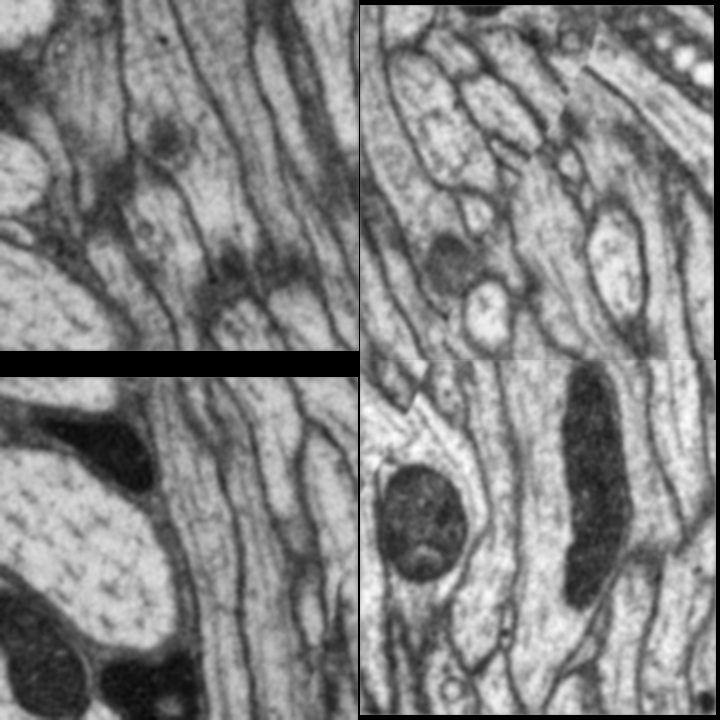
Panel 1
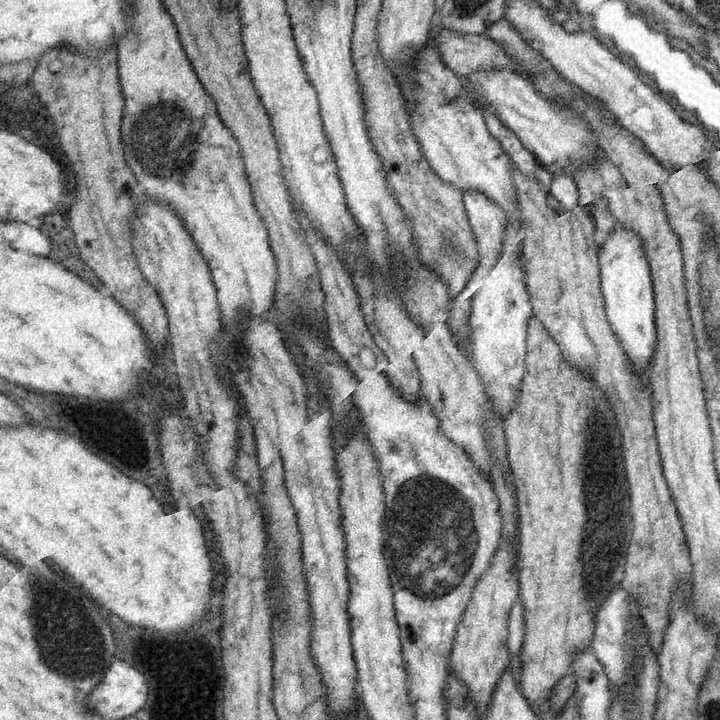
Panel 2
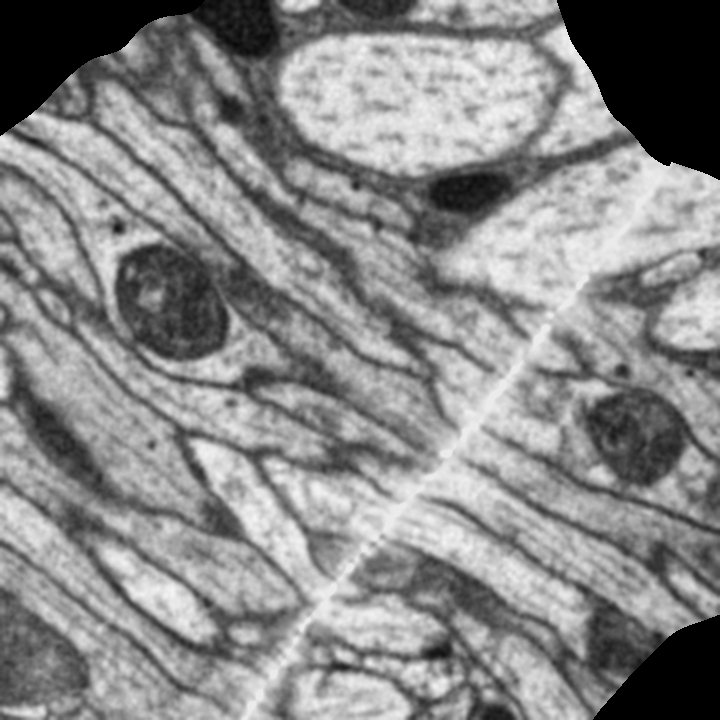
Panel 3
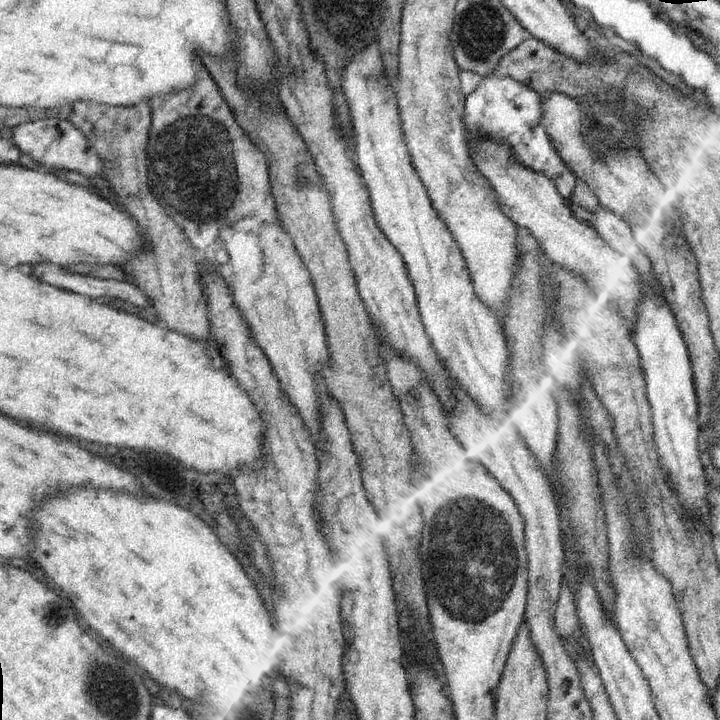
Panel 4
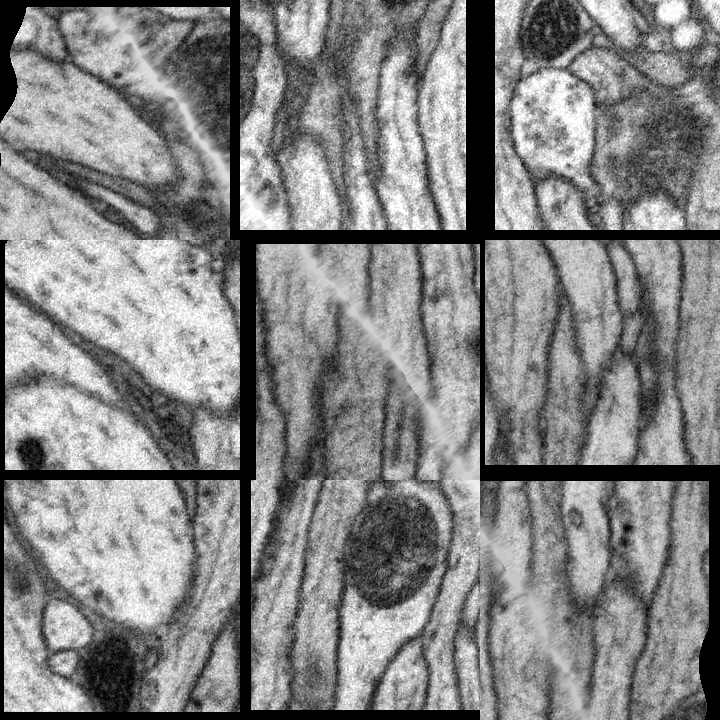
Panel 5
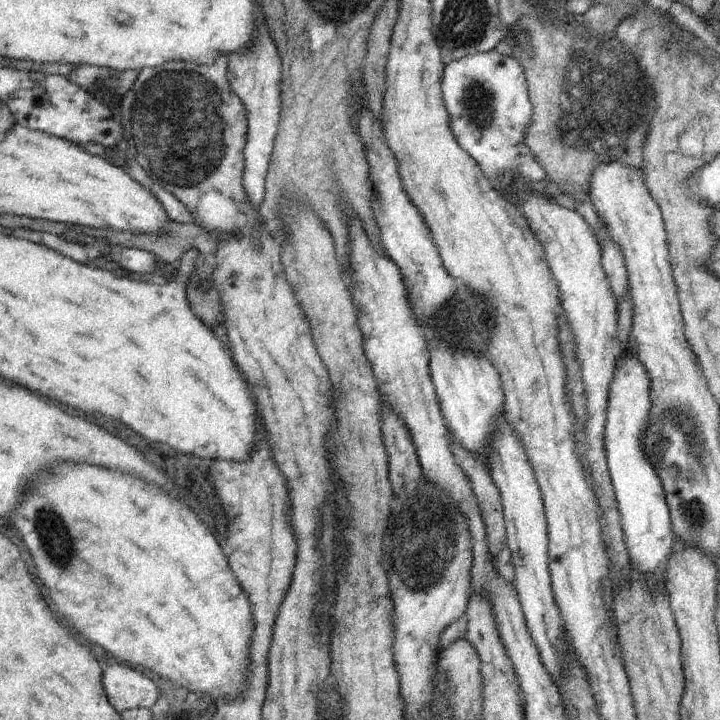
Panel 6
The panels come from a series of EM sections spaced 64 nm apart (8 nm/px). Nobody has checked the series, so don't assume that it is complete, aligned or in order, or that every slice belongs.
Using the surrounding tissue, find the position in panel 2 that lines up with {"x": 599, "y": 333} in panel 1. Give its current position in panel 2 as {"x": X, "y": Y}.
{"x": 610, "y": 335}

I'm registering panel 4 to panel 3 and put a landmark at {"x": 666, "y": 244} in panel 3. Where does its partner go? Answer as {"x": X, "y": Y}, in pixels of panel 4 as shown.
{"x": 51, "y": 302}

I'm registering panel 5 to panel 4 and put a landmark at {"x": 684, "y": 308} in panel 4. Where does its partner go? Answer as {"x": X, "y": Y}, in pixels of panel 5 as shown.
{"x": 652, "y": 350}

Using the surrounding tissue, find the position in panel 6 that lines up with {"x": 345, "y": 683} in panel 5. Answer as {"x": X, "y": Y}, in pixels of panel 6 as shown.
{"x": 404, "y": 684}

